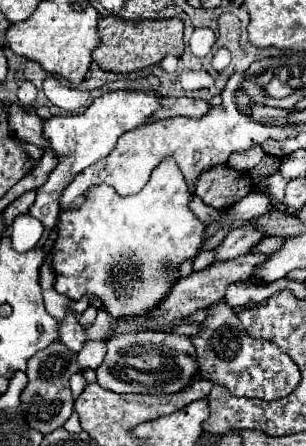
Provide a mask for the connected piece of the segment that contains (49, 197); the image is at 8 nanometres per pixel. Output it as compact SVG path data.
M114 91L98 97L84 113L52 117L44 123L44 135L50 139L50 149L58 155L58 165L50 173L48 181L38 189L36 203L30 209L30 215L36 217L44 227L54 229L58 221L58 199L62 189L88 165L104 159L116 145L122 133L136 129L148 121L148 117L158 109L160 97L154 91Z

